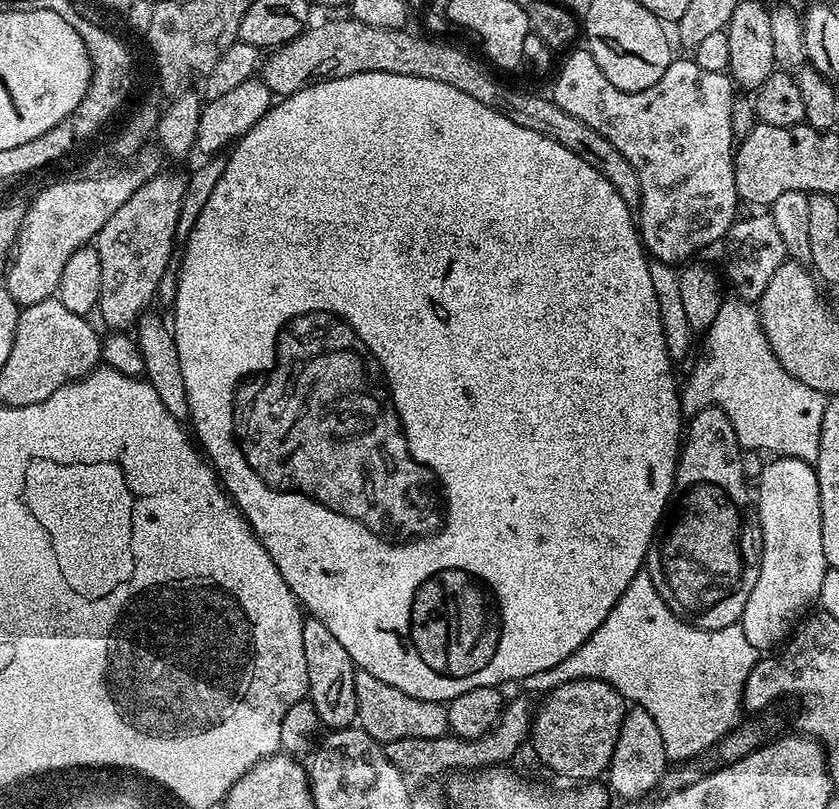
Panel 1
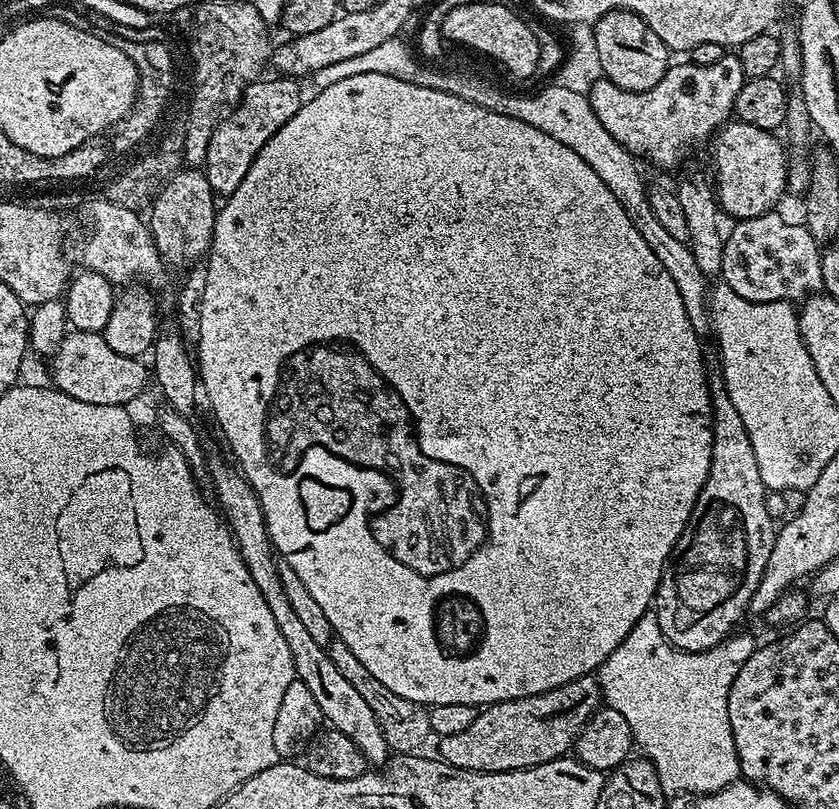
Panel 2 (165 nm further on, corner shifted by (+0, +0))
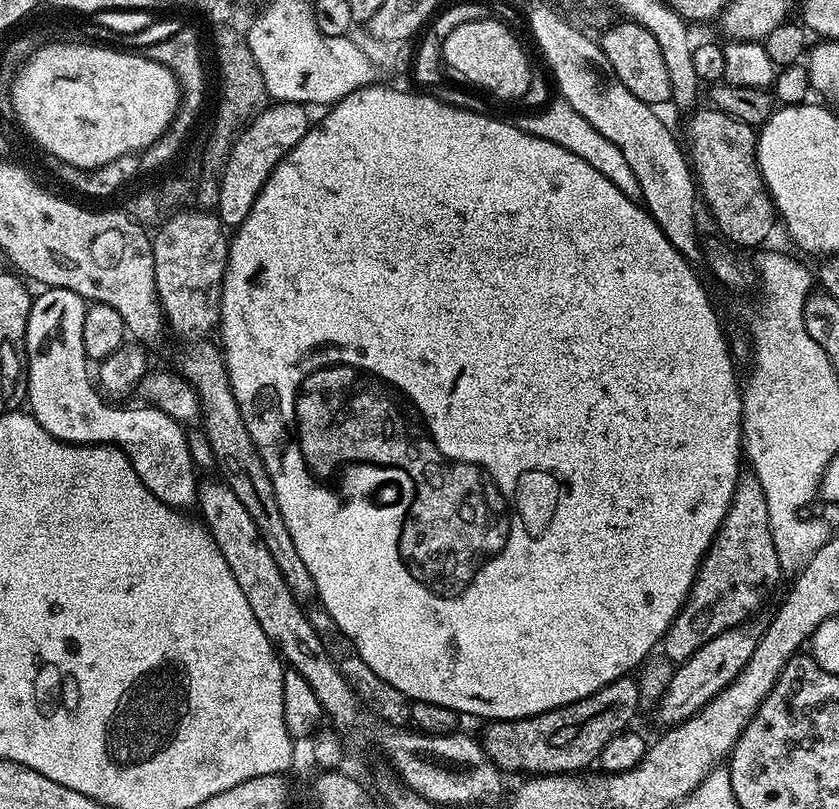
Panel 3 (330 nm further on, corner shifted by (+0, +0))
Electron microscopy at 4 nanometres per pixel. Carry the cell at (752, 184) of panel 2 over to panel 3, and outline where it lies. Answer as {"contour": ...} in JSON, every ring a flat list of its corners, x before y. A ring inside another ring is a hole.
{"contour":[[711,106,697,107,688,120,686,155,699,195,716,219,719,235,737,249,756,248,778,224,778,213,756,163,757,129]]}

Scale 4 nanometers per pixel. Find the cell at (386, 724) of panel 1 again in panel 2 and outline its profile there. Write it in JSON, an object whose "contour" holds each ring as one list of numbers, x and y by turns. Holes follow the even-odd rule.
{"contour":[[333,639,327,649,330,662,338,666,346,682,350,682,350,686,354,686,354,690,358,690,358,694,362,694,362,699,370,705,370,710,374,710,374,718,378,718,378,726,382,726,382,738,386,738,389,749,396,754,419,753,428,736,433,735,428,708,418,702,410,702,410,698,402,698,402,694,394,694,394,690,386,690,386,686,382,686,382,682,378,682,378,678,374,678,362,662,358,662,355,654,350,654,346,642]]}

